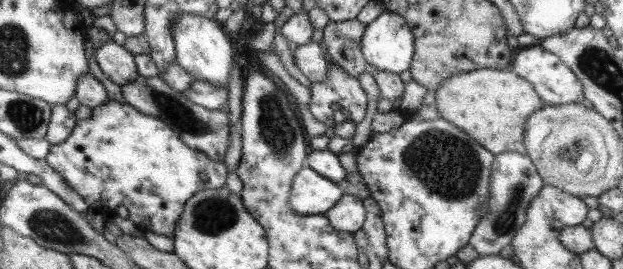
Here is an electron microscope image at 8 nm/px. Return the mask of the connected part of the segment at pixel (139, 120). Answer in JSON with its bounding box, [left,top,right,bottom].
[45,99,227,237]

